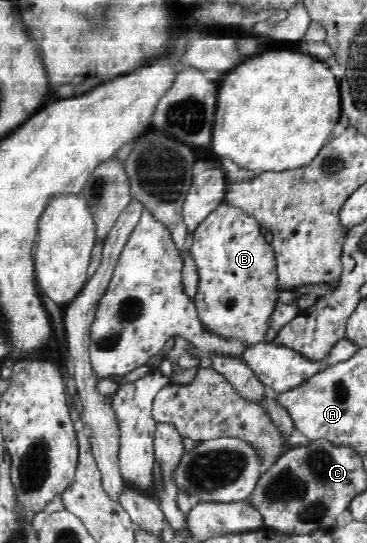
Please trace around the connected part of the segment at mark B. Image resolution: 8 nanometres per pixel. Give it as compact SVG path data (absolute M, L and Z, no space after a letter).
M224 202L194 229L190 249L199 274L199 291L194 301L203 328L212 335L218 335L220 339L239 339L246 348L269 341L266 331L270 331L273 311L278 308L279 295L282 292L278 286L277 261L273 247L266 245L260 226L254 217Z

